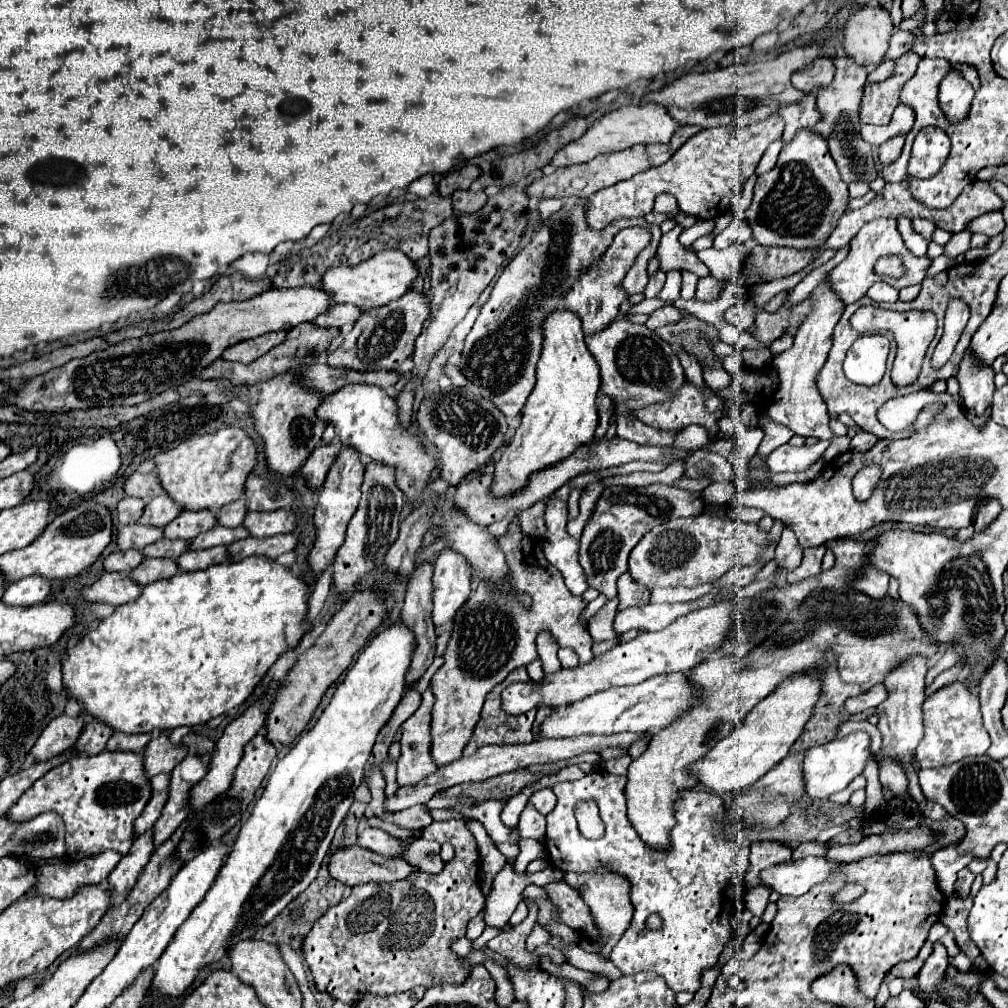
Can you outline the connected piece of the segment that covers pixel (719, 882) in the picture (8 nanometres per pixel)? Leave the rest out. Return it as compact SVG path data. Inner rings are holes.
M596 771L596 773L584 775L578 781L558 783L554 787L558 805L546 817L548 859L560 871L574 871L580 875L580 873L592 873L604 867L608 871L614 871L626 877L630 883L630 901L634 907L634 917L632 917L632 925L624 933L624 939L620 939L616 945L616 967L624 975L634 975L640 971L654 971L666 981L666 985L672 991L696 993L700 989L702 971L716 965L728 937L732 934L729 924L730 911L733 911L731 892L733 892L735 880L740 880L741 884L742 878L750 867L750 861L748 861L750 841L748 839L744 841L728 839L728 833L730 833L728 827L732 825L732 821L728 817L726 803L722 797L718 797L712 791L686 789L686 791L680 791L678 801L674 801L672 805L676 825L670 831L670 845L664 851L656 851L654 847L648 847L648 843L644 843L640 835L636 835L636 829L632 827L628 819L628 807L626 807L626 795L624 795L626 783L628 779L624 775L610 775L608 771ZM582 801L594 801L600 809L600 817L606 825L606 835L598 841L586 839L578 829L574 811L576 811L576 805ZM650 913L658 913L662 917L662 929L656 933L640 935L644 921Z

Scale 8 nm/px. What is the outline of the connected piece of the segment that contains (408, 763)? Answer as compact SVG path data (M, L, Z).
M430 689L422 693L418 711L402 723L402 755L398 759L398 785L408 787L430 775L430 713L434 707L434 695Z

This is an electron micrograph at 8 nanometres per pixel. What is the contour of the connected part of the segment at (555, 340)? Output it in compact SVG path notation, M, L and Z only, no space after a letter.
M556 311L544 321L544 345L536 367L536 387L532 389L520 427L512 443L500 453L494 465L494 495L510 495L522 489L532 471L540 471L552 463L570 457L580 443L588 443L598 427L596 397L600 387L600 371L584 343L580 319L570 311Z

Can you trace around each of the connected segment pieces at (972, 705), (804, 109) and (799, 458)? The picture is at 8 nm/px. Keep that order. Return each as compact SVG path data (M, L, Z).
M964 683L946 685L924 701L924 739L916 749L916 763L920 769L944 767L952 761L960 761L968 755L982 755L990 747L988 731L982 725L980 703L976 695L970 695Z
M806 95L800 103L780 109L780 117L786 123L782 143L788 145L796 137L798 129L804 129L804 127L810 129L810 127L814 127L814 123L818 123L820 115L816 111L816 99L812 95Z
M818 441L814 447L792 447L788 443L776 447L766 463L770 471L804 471L824 455L830 441Z

